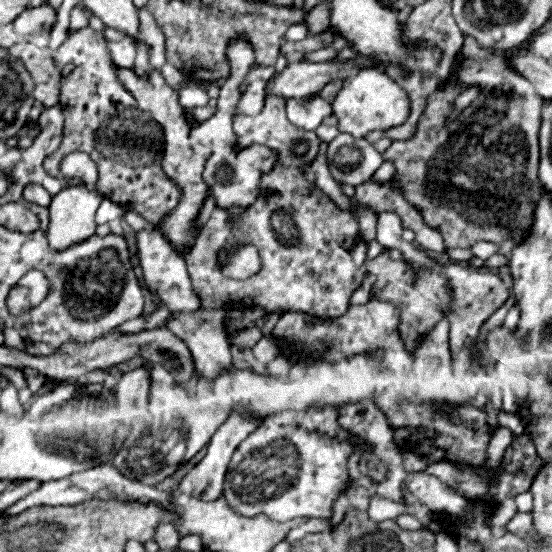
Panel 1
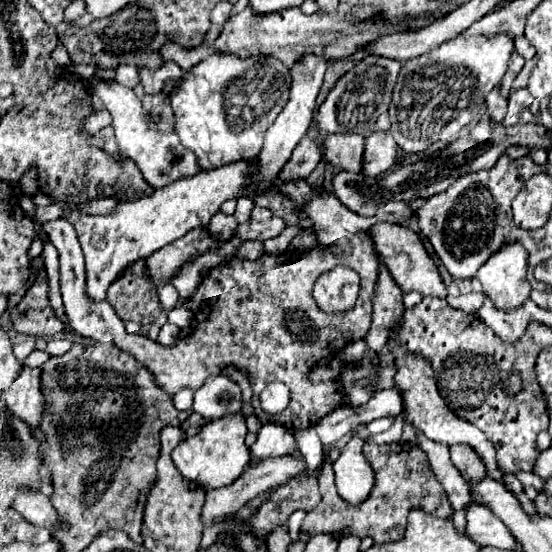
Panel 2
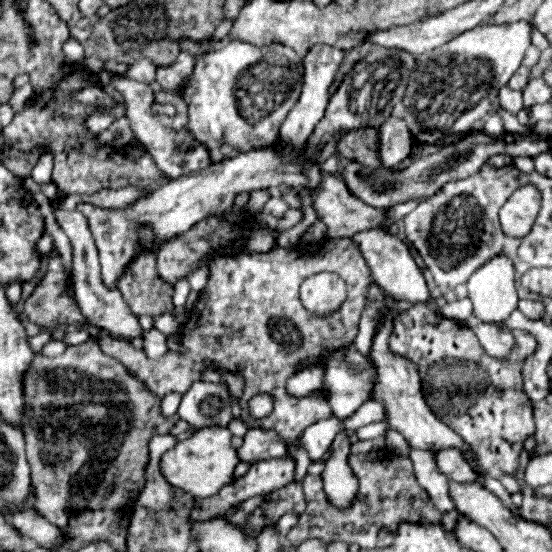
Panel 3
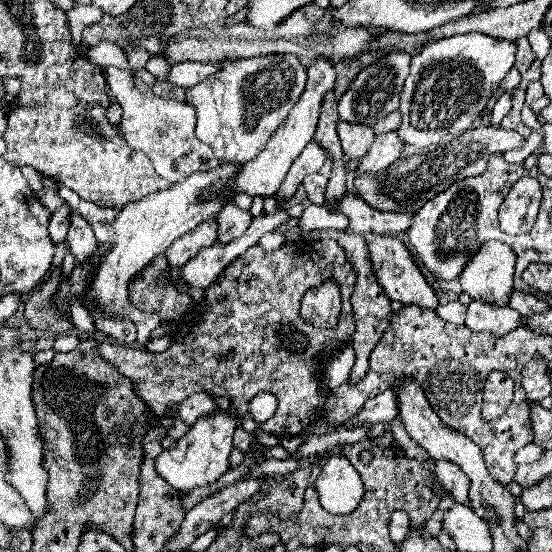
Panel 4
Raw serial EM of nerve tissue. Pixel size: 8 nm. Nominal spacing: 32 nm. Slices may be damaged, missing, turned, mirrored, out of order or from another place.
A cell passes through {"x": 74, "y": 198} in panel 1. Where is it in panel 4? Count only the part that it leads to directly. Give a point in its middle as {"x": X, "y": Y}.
{"x": 489, "y": 278}

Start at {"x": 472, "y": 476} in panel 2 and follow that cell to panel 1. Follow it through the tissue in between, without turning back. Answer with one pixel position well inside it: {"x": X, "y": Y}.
{"x": 122, "y": 48}

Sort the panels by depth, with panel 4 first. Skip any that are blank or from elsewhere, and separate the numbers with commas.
4, 2, 3, 1

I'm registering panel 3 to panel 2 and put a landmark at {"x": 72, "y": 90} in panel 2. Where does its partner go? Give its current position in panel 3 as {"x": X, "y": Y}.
{"x": 86, "y": 82}

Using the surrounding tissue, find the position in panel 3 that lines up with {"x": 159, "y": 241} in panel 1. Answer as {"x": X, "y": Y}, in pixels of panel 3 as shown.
{"x": 403, "y": 291}

